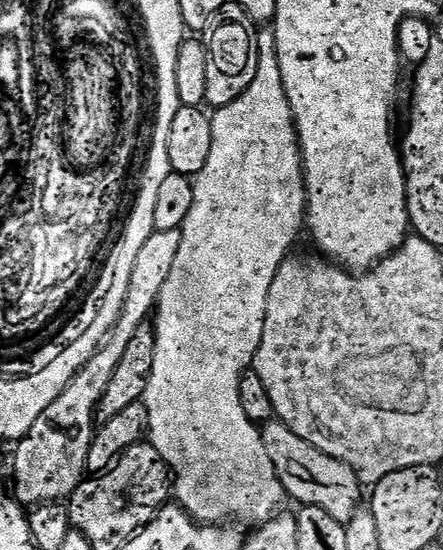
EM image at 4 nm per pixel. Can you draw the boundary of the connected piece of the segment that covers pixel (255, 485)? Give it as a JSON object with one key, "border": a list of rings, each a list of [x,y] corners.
{"border":[[[272,28],[261,29],[258,33],[258,72],[250,88],[234,100],[234,104],[219,107],[211,115],[214,144],[210,148],[210,157],[206,160],[206,168],[194,178],[194,208],[190,208],[190,216],[186,216],[180,230],[182,244],[178,248],[178,257],[174,260],[174,268],[166,284],[162,284],[160,301],[154,311],[154,329],[156,332],[156,351],[154,352],[154,372],[150,372],[148,387],[143,401],[146,412],[150,412],[148,438],[150,445],[162,456],[169,471],[174,475],[174,498],[182,509],[192,517],[193,522],[201,524],[224,524],[228,518],[228,474],[236,470],[236,478],[244,487],[240,490],[240,498],[252,505],[256,514],[267,515],[278,495],[276,475],[270,467],[270,456],[266,456],[266,448],[262,444],[262,436],[257,423],[246,420],[246,412],[242,412],[242,400],[238,396],[240,375],[249,373],[252,361],[256,358],[258,344],[262,344],[262,328],[266,324],[266,300],[270,296],[270,284],[274,284],[274,276],[278,268],[289,257],[296,237],[302,234],[306,226],[308,205],[306,204],[306,188],[304,187],[304,165],[300,159],[300,141],[296,135],[296,121],[290,112],[290,100],[286,100],[286,92],[282,88],[282,72],[278,68],[276,55],[276,32]]]}

